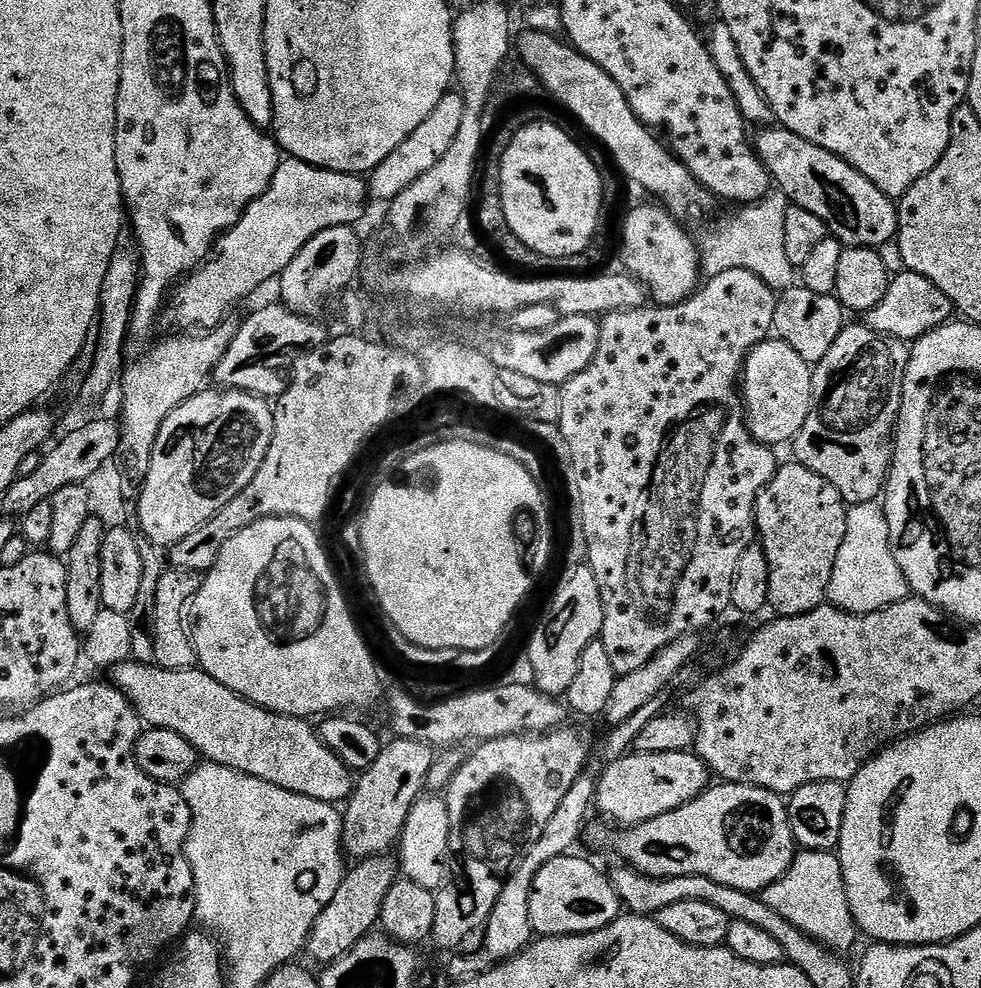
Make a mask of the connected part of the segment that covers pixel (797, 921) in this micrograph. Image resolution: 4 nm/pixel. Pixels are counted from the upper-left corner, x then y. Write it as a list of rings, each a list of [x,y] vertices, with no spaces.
[[[797,851],[794,862],[778,882],[764,889],[762,899],[786,922],[798,926],[819,944],[825,944],[837,954],[848,954],[856,944],[858,929],[850,910],[846,882],[842,874],[839,855],[831,852]]]

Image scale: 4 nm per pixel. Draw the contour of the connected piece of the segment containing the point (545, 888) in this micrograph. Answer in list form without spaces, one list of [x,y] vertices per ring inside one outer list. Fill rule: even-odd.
[[[576,855],[559,856],[554,858],[554,862],[546,862],[546,866],[538,870],[538,878],[534,878],[534,888],[530,894],[530,922],[537,937],[581,936],[587,932],[597,932],[621,915],[622,905],[611,879],[605,873],[603,876],[590,861]]]

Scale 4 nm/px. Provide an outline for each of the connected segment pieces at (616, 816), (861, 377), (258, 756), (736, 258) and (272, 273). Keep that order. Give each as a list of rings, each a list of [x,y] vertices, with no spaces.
[[[695,751],[686,752],[637,752],[621,755],[611,761],[612,765],[598,776],[596,786],[595,807],[609,821],[617,820],[617,825],[631,826],[641,824],[650,818],[658,818],[658,814],[666,814],[670,810],[678,810],[686,806],[694,798],[698,798],[709,787],[710,769]]]
[[[849,323],[842,334],[834,338],[834,346],[830,346],[826,358],[822,358],[822,362],[818,362],[812,369],[812,409],[806,418],[806,426],[802,426],[795,440],[791,441],[790,449],[796,455],[793,456],[795,463],[826,478],[826,482],[838,490],[845,505],[876,500],[887,485],[909,351],[905,341],[884,336],[869,328],[867,323]]]
[[[129,658],[113,667],[110,674],[111,683],[136,707],[136,713],[148,728],[165,728],[174,730],[174,734],[182,734],[182,738],[186,738],[186,742],[190,742],[190,746],[194,746],[205,761],[233,768],[254,778],[262,778],[262,782],[270,782],[270,786],[282,786],[282,790],[290,790],[318,802],[339,805],[351,796],[354,785],[352,769],[344,765],[334,750],[325,746],[319,731],[313,725],[311,728],[307,719],[283,716],[243,700],[199,667],[166,670],[156,667],[155,663],[139,664]]]
[[[769,194],[747,206],[735,209],[733,216],[717,222],[704,237],[699,237],[700,263],[705,277],[711,278],[726,270],[750,270],[773,290],[793,287],[794,269],[786,258],[786,210],[790,201],[783,194]]]
[[[281,159],[278,170],[265,190],[255,202],[244,211],[242,218],[225,232],[216,242],[211,256],[196,269],[189,272],[175,285],[170,296],[172,320],[180,330],[211,330],[219,328],[229,319],[228,311],[235,304],[240,304],[251,292],[259,290],[263,284],[275,281],[294,262],[298,250],[310,242],[322,230],[347,228],[359,225],[364,216],[364,203],[369,203],[370,188],[365,177],[351,172],[331,172],[325,168],[315,168],[301,160]]]

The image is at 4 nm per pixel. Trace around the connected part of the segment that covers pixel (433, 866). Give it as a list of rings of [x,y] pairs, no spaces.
[[[440,794],[420,796],[409,811],[398,841],[398,868],[403,879],[423,888],[439,890],[448,879],[448,847],[450,846],[450,810]]]

